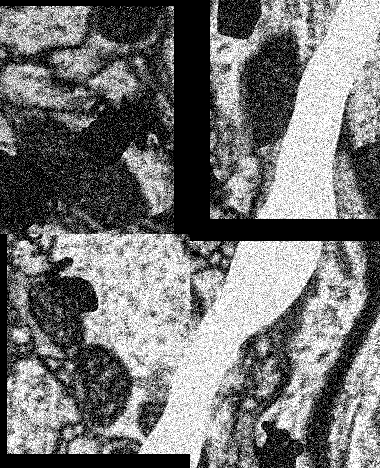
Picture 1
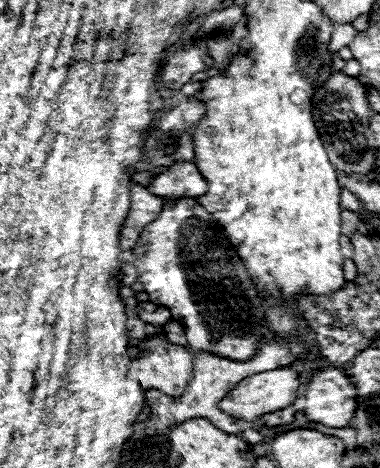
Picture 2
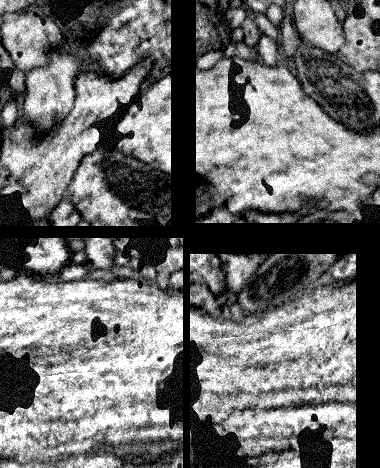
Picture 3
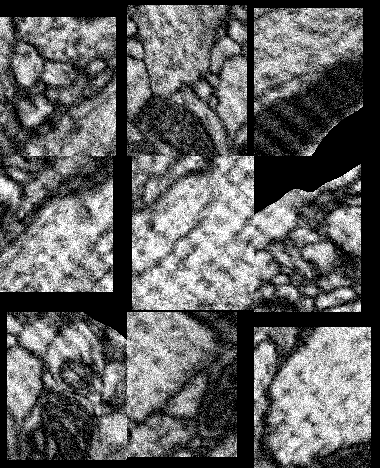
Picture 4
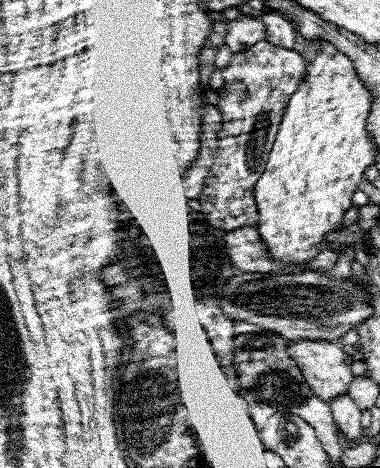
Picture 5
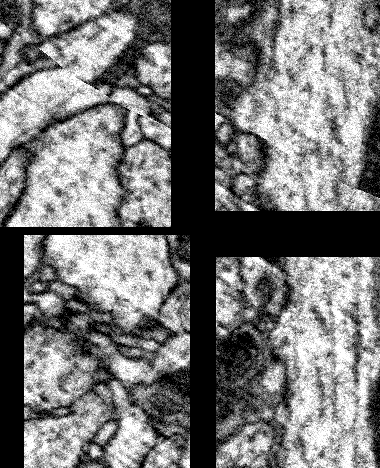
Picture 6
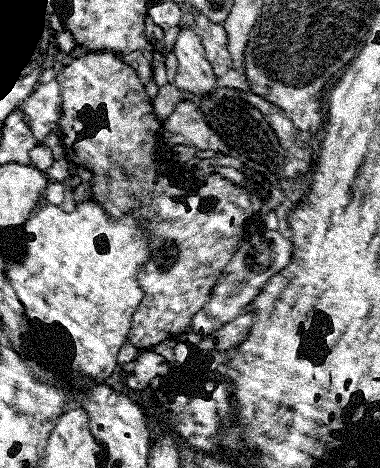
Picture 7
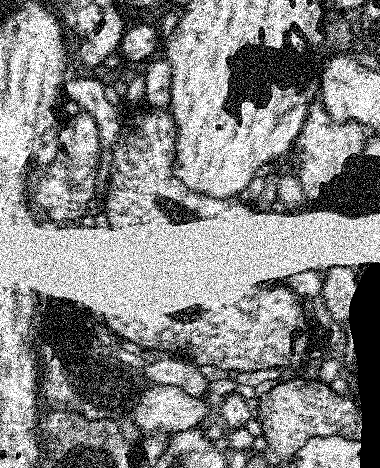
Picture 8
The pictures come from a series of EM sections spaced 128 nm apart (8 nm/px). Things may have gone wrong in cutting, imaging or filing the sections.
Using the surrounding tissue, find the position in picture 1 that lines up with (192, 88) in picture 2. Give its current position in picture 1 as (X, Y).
(248, 367)

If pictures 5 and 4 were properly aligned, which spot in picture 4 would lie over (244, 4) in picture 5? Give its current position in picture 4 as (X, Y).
(28, 100)

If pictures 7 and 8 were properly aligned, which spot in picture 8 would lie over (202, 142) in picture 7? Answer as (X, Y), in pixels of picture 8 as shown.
(159, 363)

